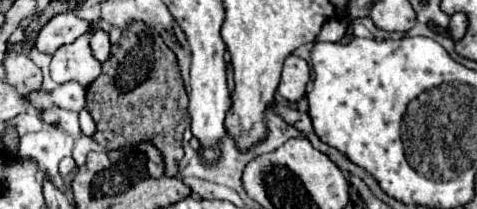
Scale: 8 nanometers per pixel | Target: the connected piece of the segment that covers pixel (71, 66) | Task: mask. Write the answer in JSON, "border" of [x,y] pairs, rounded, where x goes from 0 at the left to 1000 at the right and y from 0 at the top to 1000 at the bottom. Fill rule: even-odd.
{"border":[[[174,163],[174,182],[161,182],[153,211],[128,220],[111,258],[107,297],[107,373],[119,402],[136,392],[166,392],[174,411],[187,411],[212,344],[212,306],[191,278],[191,230],[187,230],[187,182],[191,163]]]}

